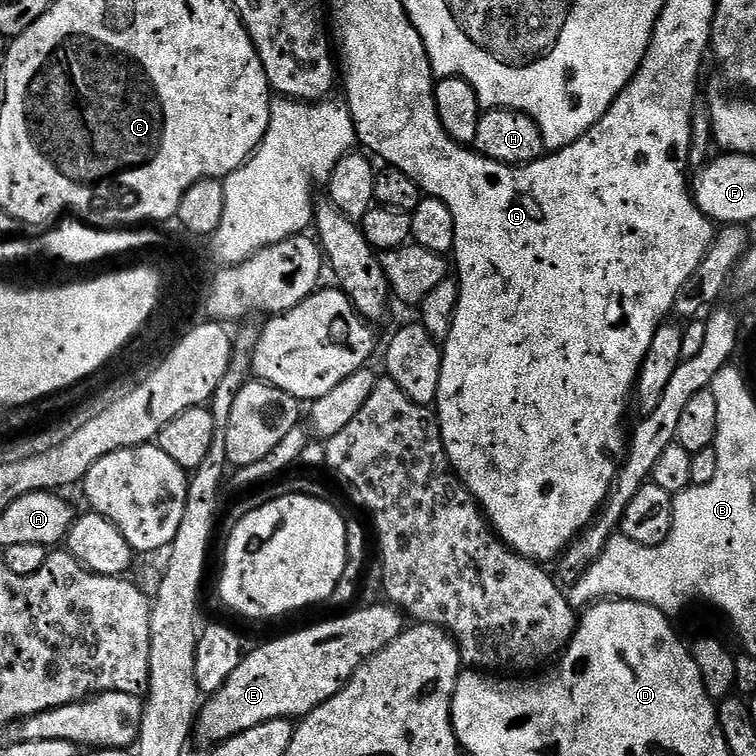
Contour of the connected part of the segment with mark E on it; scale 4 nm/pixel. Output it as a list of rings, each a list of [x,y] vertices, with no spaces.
[[[383,603],[360,608],[349,616],[338,617],[337,620],[324,620],[321,624],[312,624],[301,632],[280,636],[277,640],[254,649],[253,652],[251,649],[238,666],[238,670],[234,670],[234,674],[226,678],[222,687],[203,701],[200,714],[196,717],[195,735],[209,740],[209,745],[215,746],[232,736],[242,734],[242,730],[250,730],[250,726],[258,726],[262,722],[303,718],[310,715],[314,709],[343,690],[350,677],[371,656],[378,654],[386,645],[394,642],[394,638],[398,638],[406,631],[405,613],[391,603]]]

